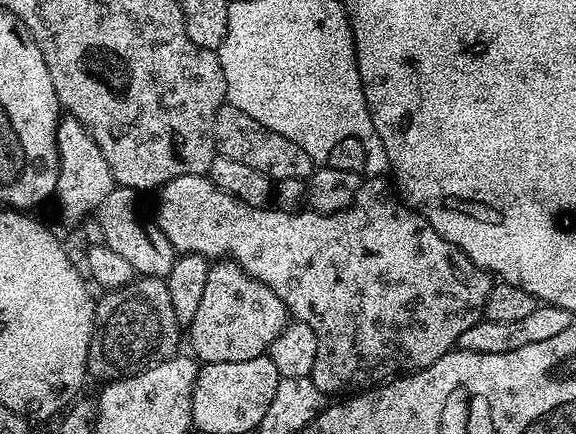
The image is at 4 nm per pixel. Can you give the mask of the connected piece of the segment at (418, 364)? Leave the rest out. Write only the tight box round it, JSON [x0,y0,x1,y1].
[155,175,495,396]

